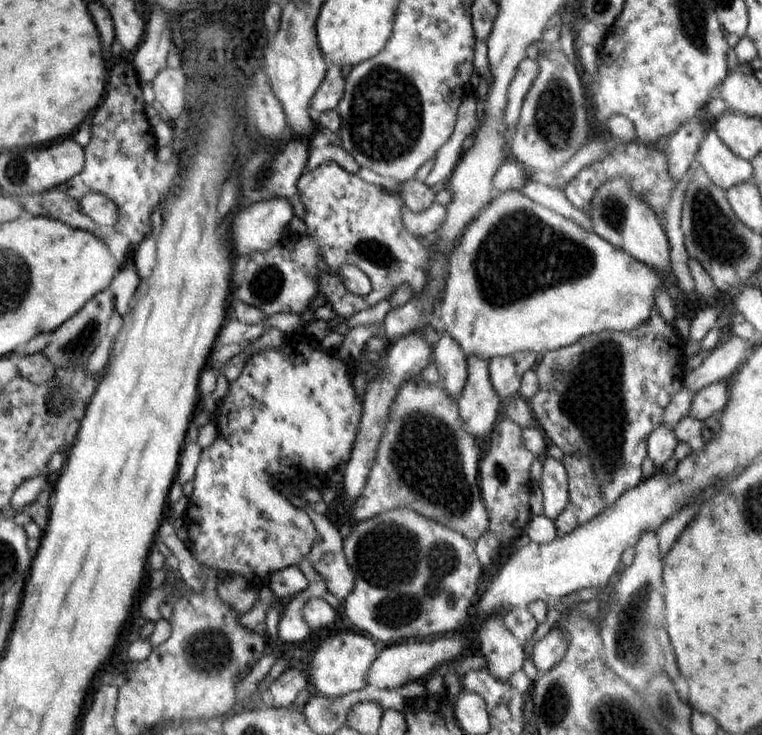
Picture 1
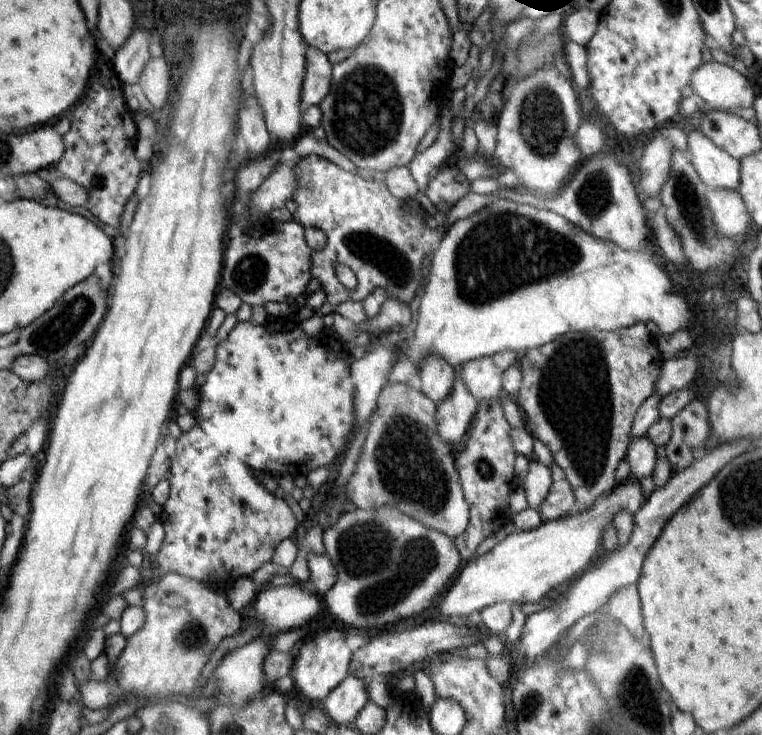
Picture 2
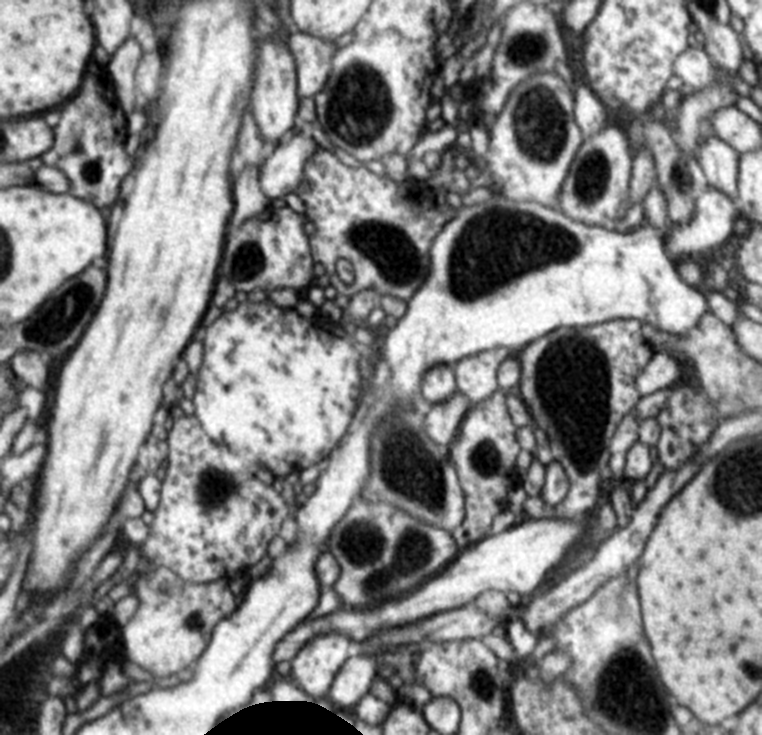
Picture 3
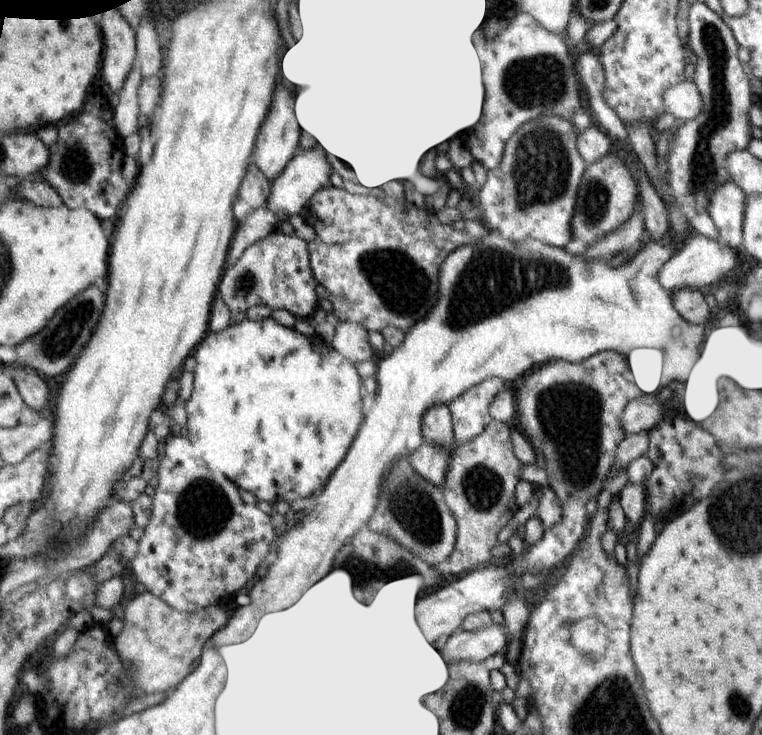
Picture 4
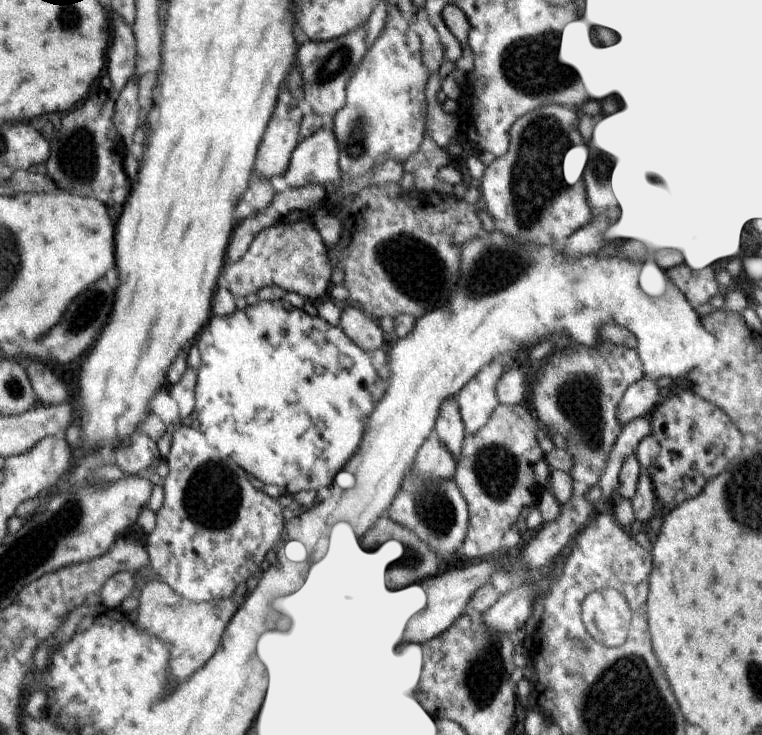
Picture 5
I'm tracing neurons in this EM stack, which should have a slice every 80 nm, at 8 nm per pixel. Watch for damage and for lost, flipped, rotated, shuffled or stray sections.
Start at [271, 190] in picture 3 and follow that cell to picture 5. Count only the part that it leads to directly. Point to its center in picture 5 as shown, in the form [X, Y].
[315, 160]

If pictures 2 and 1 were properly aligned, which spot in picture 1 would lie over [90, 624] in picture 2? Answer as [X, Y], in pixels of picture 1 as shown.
[114, 636]

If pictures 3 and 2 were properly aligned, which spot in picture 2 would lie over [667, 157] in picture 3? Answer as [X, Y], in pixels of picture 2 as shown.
[673, 168]

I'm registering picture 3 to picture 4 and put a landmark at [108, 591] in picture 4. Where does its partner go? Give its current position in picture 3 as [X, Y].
[117, 572]

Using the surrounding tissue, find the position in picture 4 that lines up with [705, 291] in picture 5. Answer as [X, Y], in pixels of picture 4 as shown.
[697, 314]

